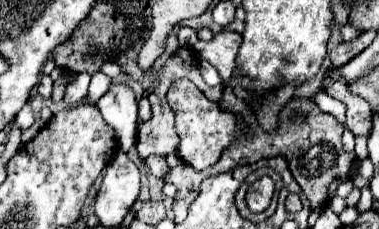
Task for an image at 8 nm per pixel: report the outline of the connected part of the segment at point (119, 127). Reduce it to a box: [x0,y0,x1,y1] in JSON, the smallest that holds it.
[96,83,138,151]

